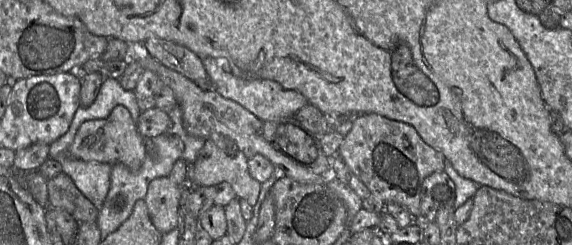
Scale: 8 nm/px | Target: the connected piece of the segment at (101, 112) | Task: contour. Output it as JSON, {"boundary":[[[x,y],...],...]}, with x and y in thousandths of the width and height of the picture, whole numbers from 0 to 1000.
{"boundary":[[[185,314],[166,412],[154,437],[138,433],[133,449],[119,535],[131,535],[147,494],[187,482],[205,429],[219,433],[240,502],[247,449],[236,376],[217,363],[206,322]]]}

